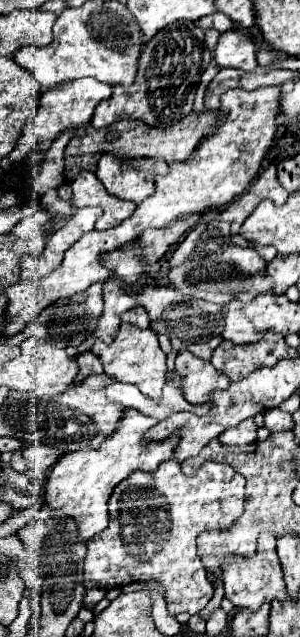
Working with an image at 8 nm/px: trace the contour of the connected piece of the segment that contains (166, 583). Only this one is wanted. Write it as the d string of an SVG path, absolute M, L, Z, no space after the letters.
M165 461L153 473L131 473L127 481L121 481L111 499L109 499L109 513L111 521L109 527L97 537L87 541L87 555L83 567L83 585L85 589L113 589L123 587L135 581L157 581L165 591L167 611L169 615L179 613L199 613L207 601L213 597L213 585L209 583L201 559L197 555L197 537L199 529L217 531L229 529L237 517L243 513L245 501L245 479L233 471L229 465L221 463L203 463L193 477L185 477L181 473L181 465L175 461Z

